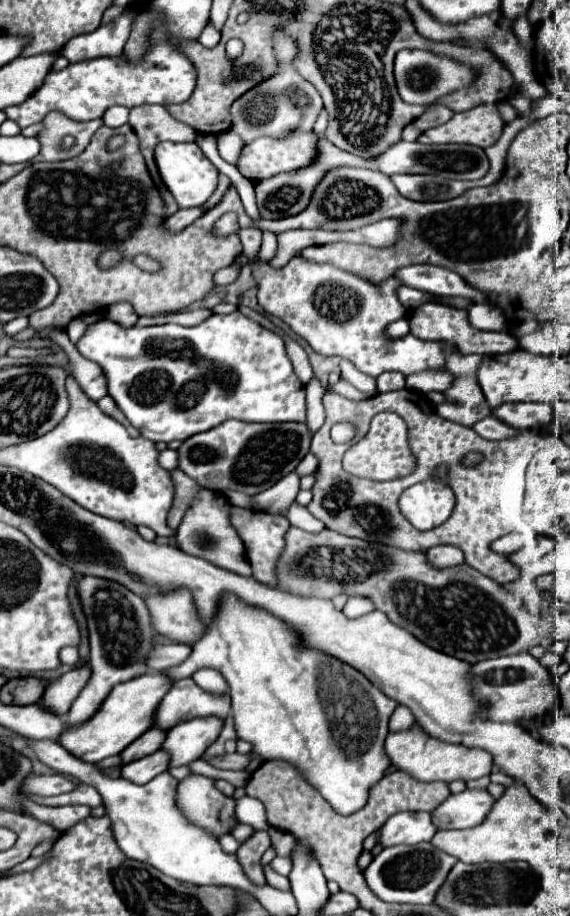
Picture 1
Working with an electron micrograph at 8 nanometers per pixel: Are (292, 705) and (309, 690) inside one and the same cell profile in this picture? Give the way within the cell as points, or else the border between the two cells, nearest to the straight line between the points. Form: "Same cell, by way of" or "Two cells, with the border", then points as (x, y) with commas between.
Same cell, by way of (300, 699)

